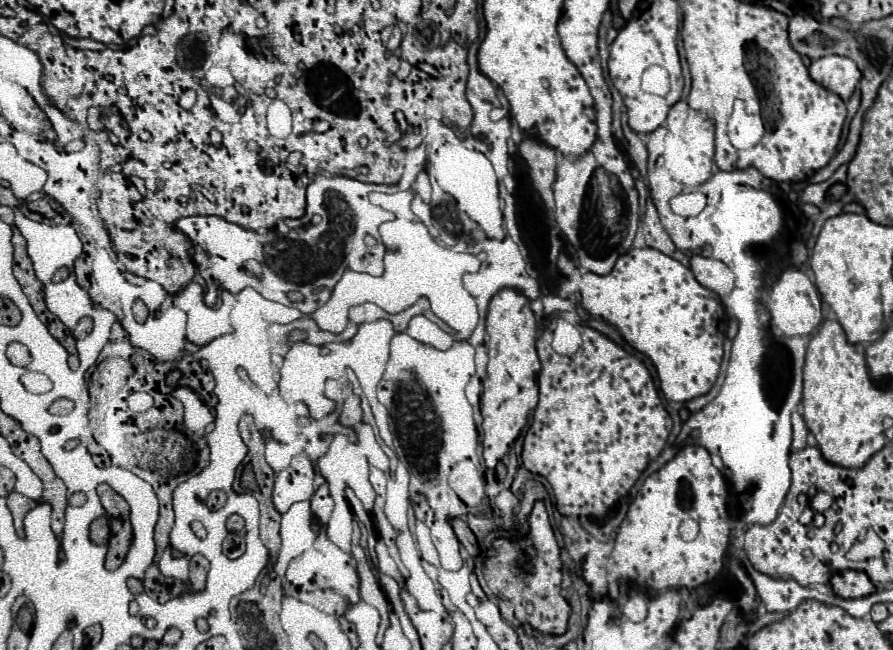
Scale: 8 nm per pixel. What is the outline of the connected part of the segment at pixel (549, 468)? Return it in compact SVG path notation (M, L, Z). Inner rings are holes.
M575 310L559 312L552 318L538 338L536 348L542 362L538 376L540 400L534 410L532 424L524 436L522 466L534 474L542 474L550 482L556 496L556 508L562 516L605 517L611 513L616 502L630 492L642 470L654 458L658 458L672 430L672 418L662 406L654 380L644 362L622 350L598 330L585 327ZM559 318L572 322L584 340L578 352L572 356L562 356L552 348Z

